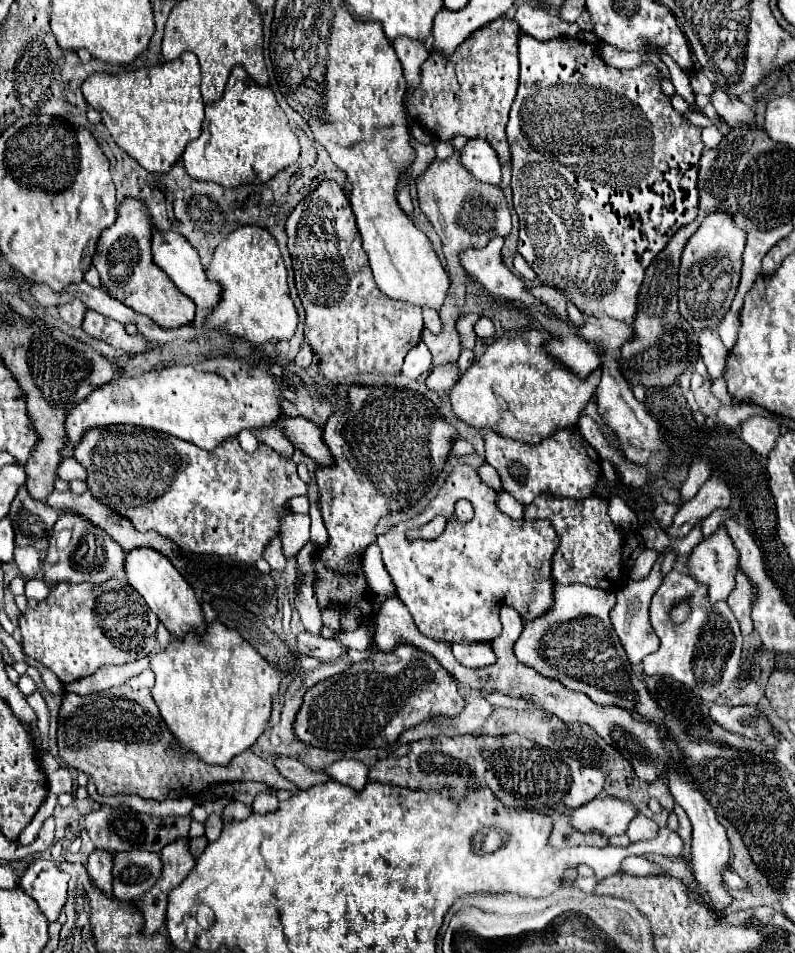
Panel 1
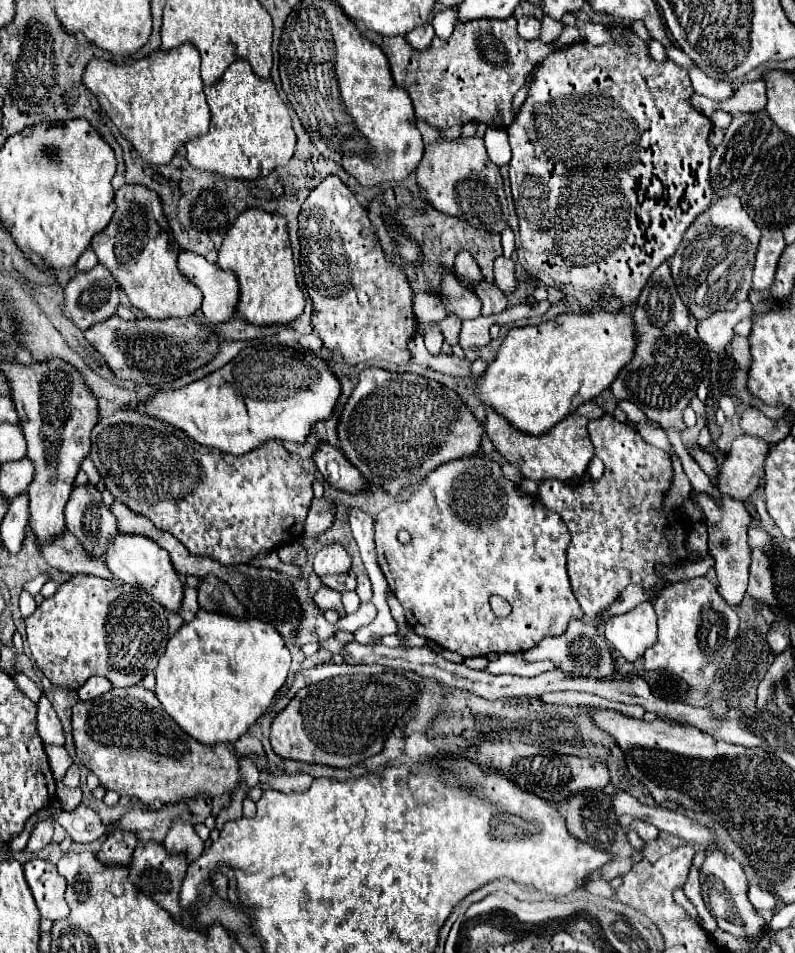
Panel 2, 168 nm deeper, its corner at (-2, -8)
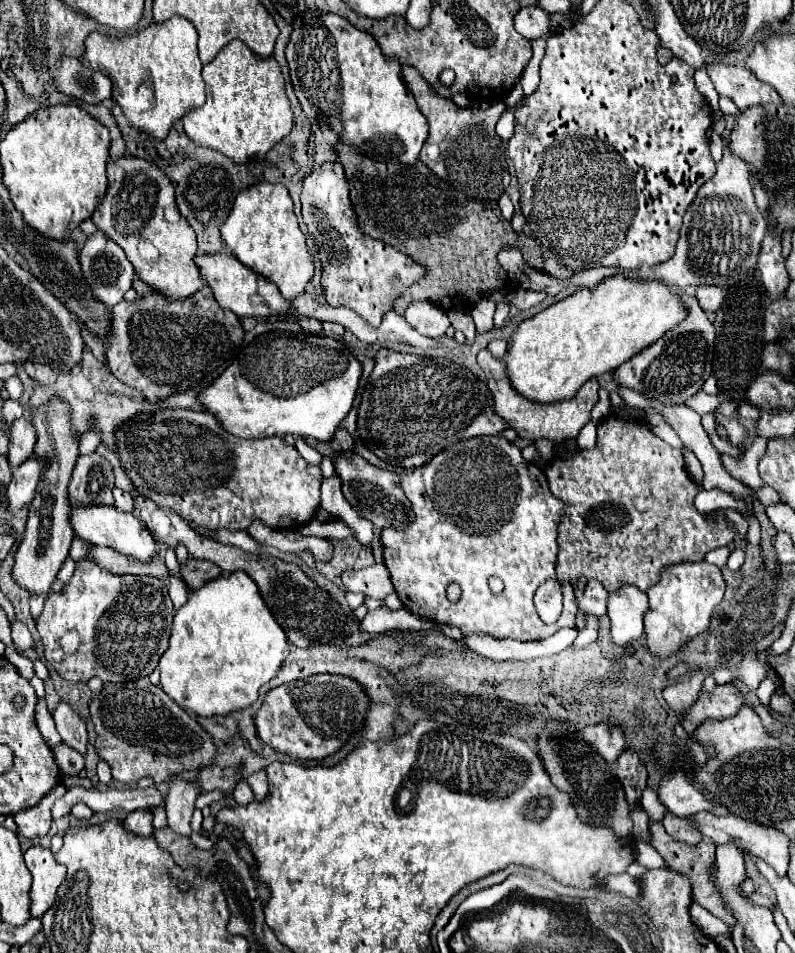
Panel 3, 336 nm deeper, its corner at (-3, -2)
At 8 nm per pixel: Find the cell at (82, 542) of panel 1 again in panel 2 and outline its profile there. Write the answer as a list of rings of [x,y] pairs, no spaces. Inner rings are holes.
[[[81,486],[71,492],[65,506],[65,524],[81,544],[89,544],[89,554],[105,560],[107,544],[115,540],[117,522],[105,504],[101,504],[99,492],[93,486]]]

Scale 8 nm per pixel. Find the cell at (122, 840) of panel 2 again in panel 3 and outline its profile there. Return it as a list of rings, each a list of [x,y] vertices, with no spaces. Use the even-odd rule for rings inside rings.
[[[142,808],[142,810],[134,810],[128,814],[128,818],[124,820],[124,826],[128,830],[132,830],[134,834],[140,834],[140,836],[150,836],[154,826],[152,826],[152,808]]]

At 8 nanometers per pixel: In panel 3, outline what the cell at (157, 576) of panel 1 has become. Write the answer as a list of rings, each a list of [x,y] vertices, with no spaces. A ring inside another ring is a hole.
[[[70,504],[70,526],[72,530],[90,540],[96,546],[112,546],[126,556],[134,556],[138,560],[150,560],[156,554],[156,542],[150,536],[148,528],[140,522],[140,518],[132,512],[120,512],[116,506],[100,506],[100,504]]]

